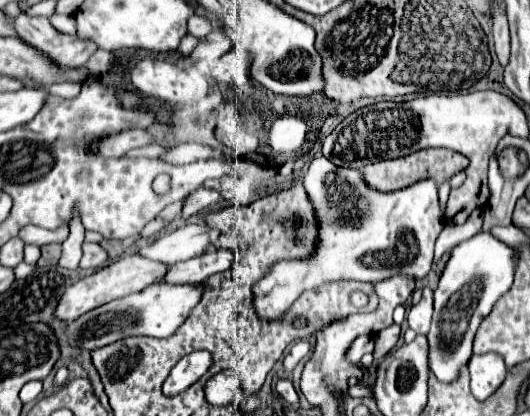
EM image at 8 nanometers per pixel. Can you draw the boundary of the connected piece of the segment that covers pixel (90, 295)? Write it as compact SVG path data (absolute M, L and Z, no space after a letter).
M124 255L116 261L112 261L110 265L98 269L96 273L76 281L74 285L70 285L64 295L60 297L56 309L54 309L54 317L60 319L60 321L74 321L78 319L80 315L84 315L86 311L90 309L96 309L98 305L104 305L104 303L110 303L118 297L124 297L124 295L130 295L134 291L142 291L144 287L148 285L154 285L156 281L160 281L160 277L168 271L168 265L164 263L158 263L158 261L150 261L150 259L144 259L140 255Z

